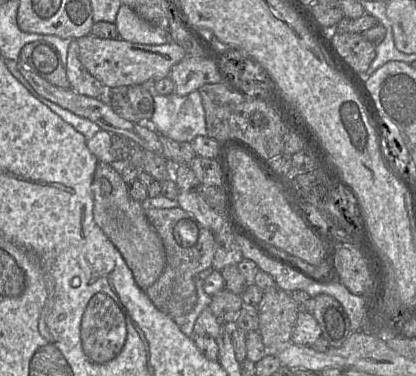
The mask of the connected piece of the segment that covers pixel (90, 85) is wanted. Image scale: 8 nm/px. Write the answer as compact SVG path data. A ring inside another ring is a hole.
M72 40L68 49L67 76L72 90L79 94L93 98L106 98L109 93L80 61L77 40Z

